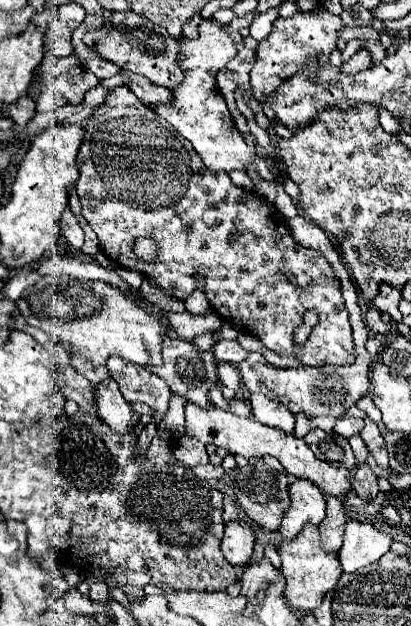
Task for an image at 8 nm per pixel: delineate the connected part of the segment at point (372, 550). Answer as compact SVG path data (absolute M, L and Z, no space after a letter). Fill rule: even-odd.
M349 519L341 547L341 565L345 573L353 573L381 559L391 549L393 539L377 531L371 523Z

